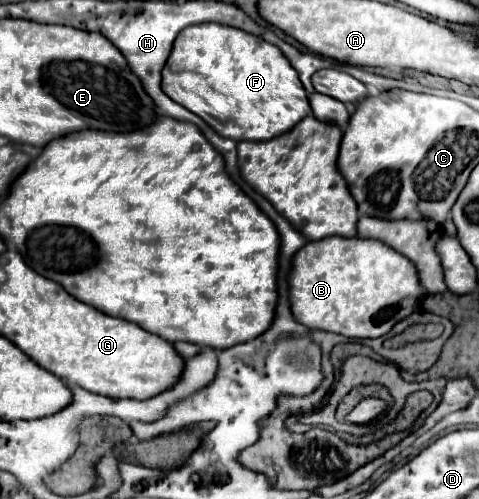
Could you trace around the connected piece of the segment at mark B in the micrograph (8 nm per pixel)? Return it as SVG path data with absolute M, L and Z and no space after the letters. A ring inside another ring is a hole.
M329 236L317 242L307 242L293 256L287 282L291 312L295 314L295 320L299 324L303 324L309 330L335 332L347 338L377 338L387 334L393 328L393 324L409 316L413 310L421 308L421 300L427 294L419 286L417 270L405 256L377 240L343 236Z

